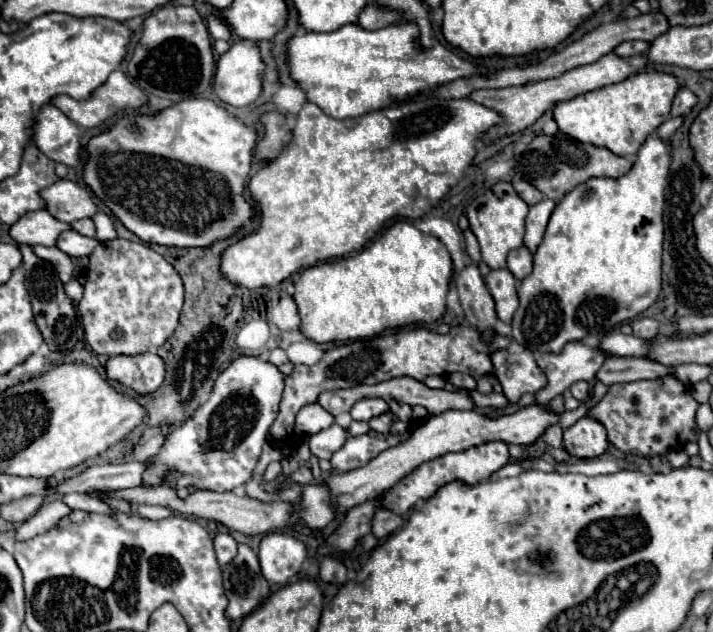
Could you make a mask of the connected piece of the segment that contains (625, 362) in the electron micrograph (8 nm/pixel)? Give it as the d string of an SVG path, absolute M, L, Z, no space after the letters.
M607 358L597 372L597 380L605 384L635 382L635 380L661 378L671 372L673 368L665 364L657 364L657 360L649 360L649 358Z

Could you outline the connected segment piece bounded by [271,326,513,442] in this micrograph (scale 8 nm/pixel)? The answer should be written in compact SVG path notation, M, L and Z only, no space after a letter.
M453 326L447 334L437 334L427 328L411 328L331 348L329 352L325 352L319 364L315 366L297 364L291 376L285 378L283 400L279 404L277 420L271 426L271 436L285 442L291 440L297 412L303 406L317 402L317 396L325 390L353 388L359 384L377 384L399 376L409 376L419 382L423 382L431 374L453 374L453 372L467 372L467 374L471 372L473 378L479 378L483 374L489 376L491 354L507 348L511 342L513 342L511 336L501 336L501 334L493 334L491 342L485 342L481 338L481 332L477 332L477 328Z

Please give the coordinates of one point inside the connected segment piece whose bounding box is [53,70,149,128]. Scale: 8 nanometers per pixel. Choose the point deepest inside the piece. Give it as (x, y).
(118, 95)

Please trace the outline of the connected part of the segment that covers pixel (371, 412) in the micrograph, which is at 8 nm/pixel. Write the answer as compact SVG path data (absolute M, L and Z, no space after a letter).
M363 398L363 400L359 400L359 402L351 408L353 420L365 420L365 422L369 422L371 418L381 416L381 414L385 414L385 412L389 412L389 406L387 406L387 402L381 400L381 398Z

